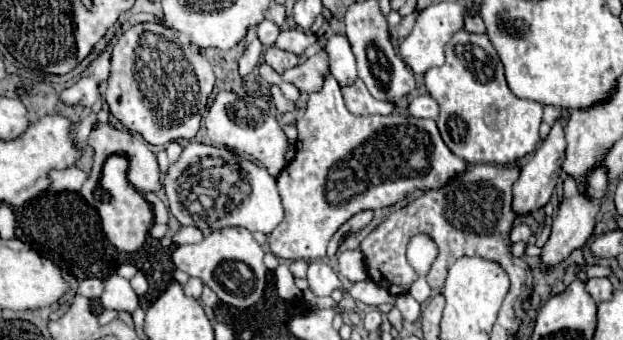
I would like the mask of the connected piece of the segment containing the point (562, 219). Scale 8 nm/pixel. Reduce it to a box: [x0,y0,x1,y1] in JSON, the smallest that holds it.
[541,167,607,269]

